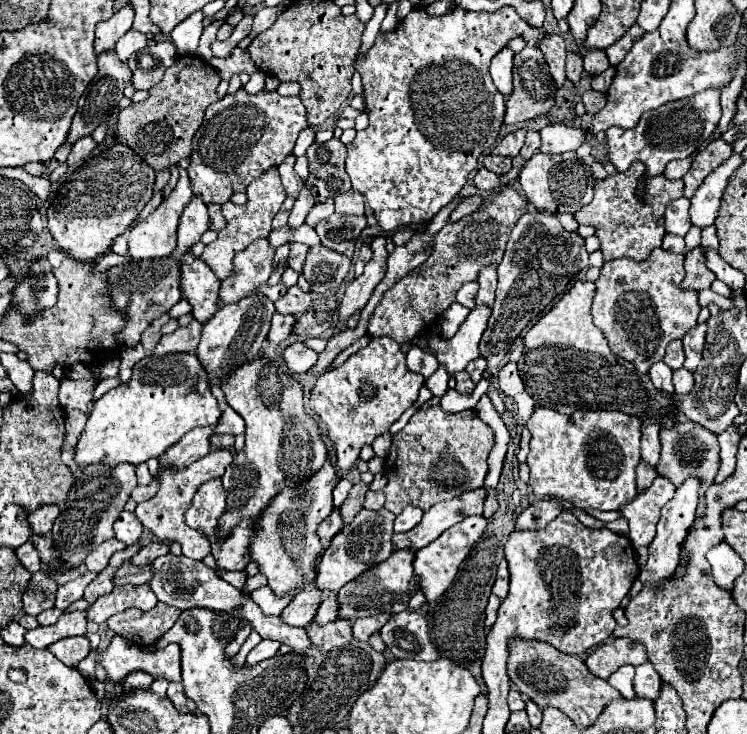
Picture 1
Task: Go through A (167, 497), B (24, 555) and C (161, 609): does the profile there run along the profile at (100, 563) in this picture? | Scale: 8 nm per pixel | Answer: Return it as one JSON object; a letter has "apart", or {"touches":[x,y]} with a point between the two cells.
{"A":"apart","B":"apart","C":"apart"}

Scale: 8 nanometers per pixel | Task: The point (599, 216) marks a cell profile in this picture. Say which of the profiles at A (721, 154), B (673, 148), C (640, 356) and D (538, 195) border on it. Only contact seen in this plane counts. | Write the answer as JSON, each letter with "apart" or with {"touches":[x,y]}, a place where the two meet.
{"A":{"touches":[683,186]},"B":{"touches":[639,178]},"C":{"touches":[634,259]},"D":{"touches":[589,202]}}

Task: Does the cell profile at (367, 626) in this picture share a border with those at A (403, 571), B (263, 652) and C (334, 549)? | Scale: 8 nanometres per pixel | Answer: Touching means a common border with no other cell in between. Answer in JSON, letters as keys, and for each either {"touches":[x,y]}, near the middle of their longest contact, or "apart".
{"A":{"touches":[372,615]},"B":"apart","C":"apart"}

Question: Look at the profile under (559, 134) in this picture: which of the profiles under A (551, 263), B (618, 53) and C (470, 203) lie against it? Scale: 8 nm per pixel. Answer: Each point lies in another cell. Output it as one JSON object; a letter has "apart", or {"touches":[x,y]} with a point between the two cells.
{"A":"apart","B":"apart","C":"apart"}

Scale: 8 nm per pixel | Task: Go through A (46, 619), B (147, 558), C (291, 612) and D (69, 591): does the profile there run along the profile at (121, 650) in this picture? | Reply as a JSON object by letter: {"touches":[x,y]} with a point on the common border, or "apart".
{"A":"apart","B":"apart","C":"apart","D":"apart"}

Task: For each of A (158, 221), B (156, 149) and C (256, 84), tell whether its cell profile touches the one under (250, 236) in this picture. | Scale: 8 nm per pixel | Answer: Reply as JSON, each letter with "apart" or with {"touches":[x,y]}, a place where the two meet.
{"A":"apart","B":"apart","C":"apart"}

